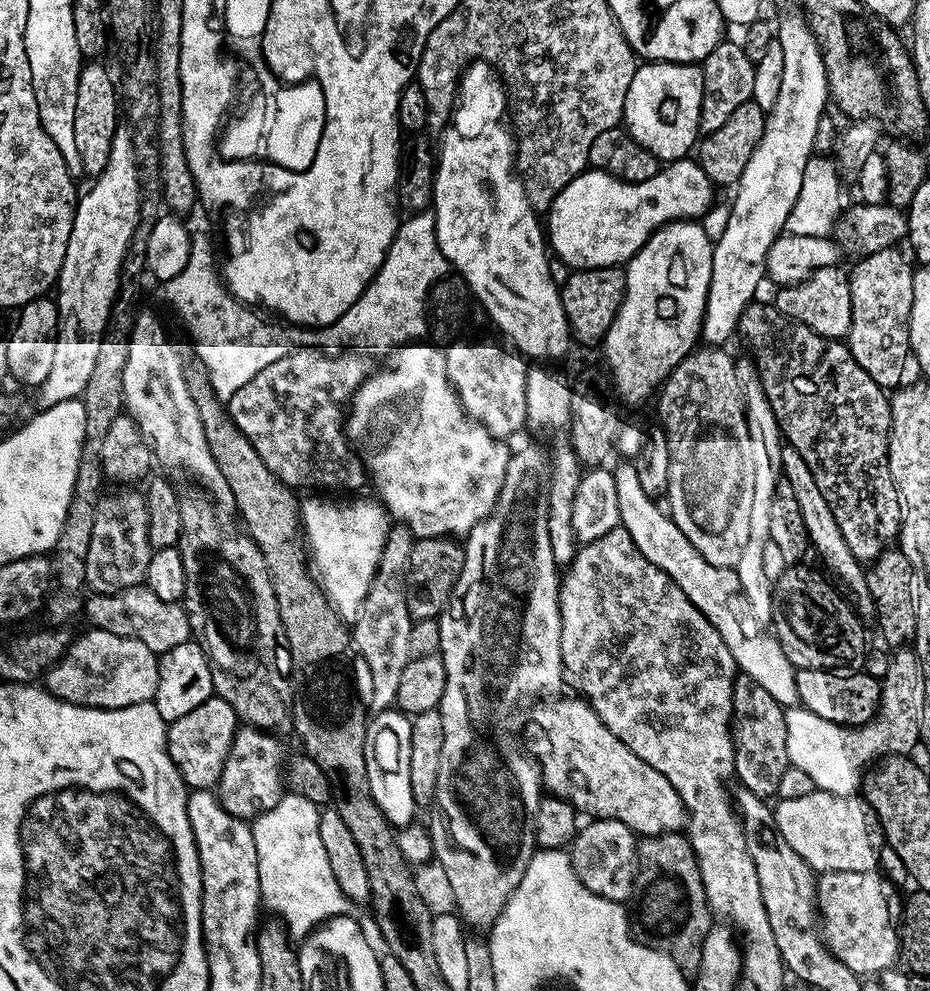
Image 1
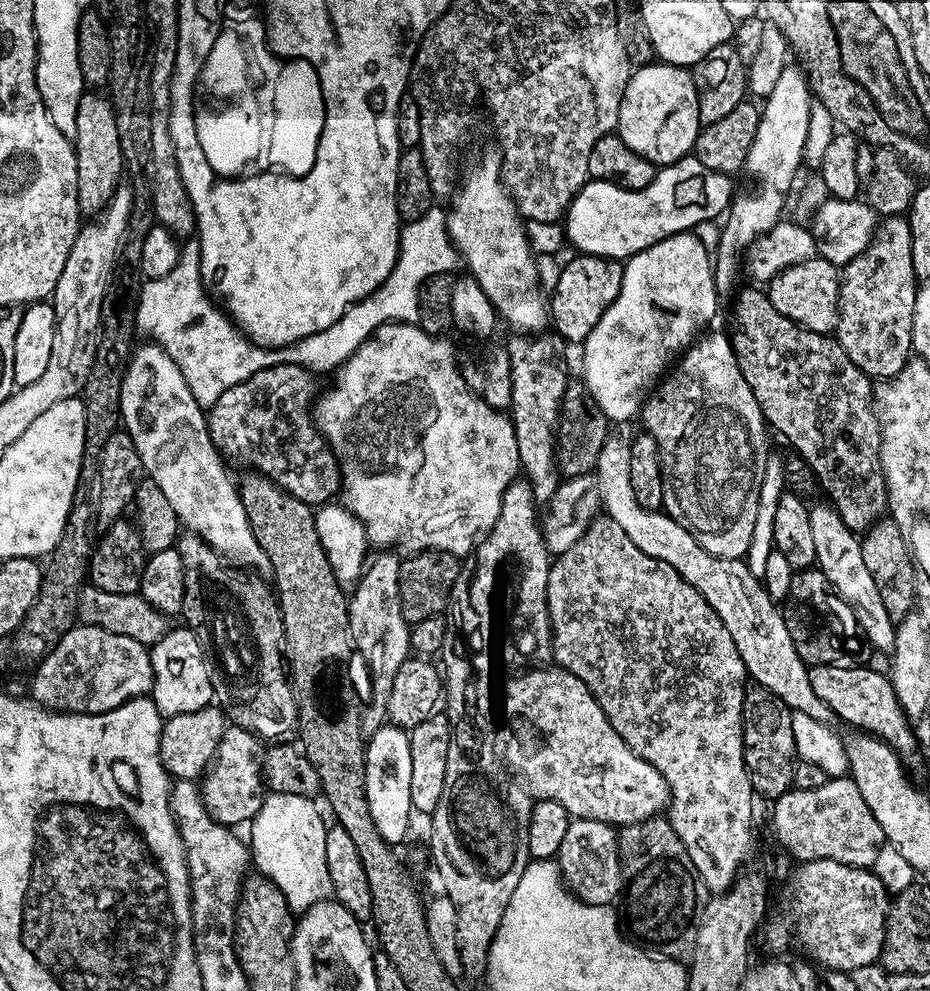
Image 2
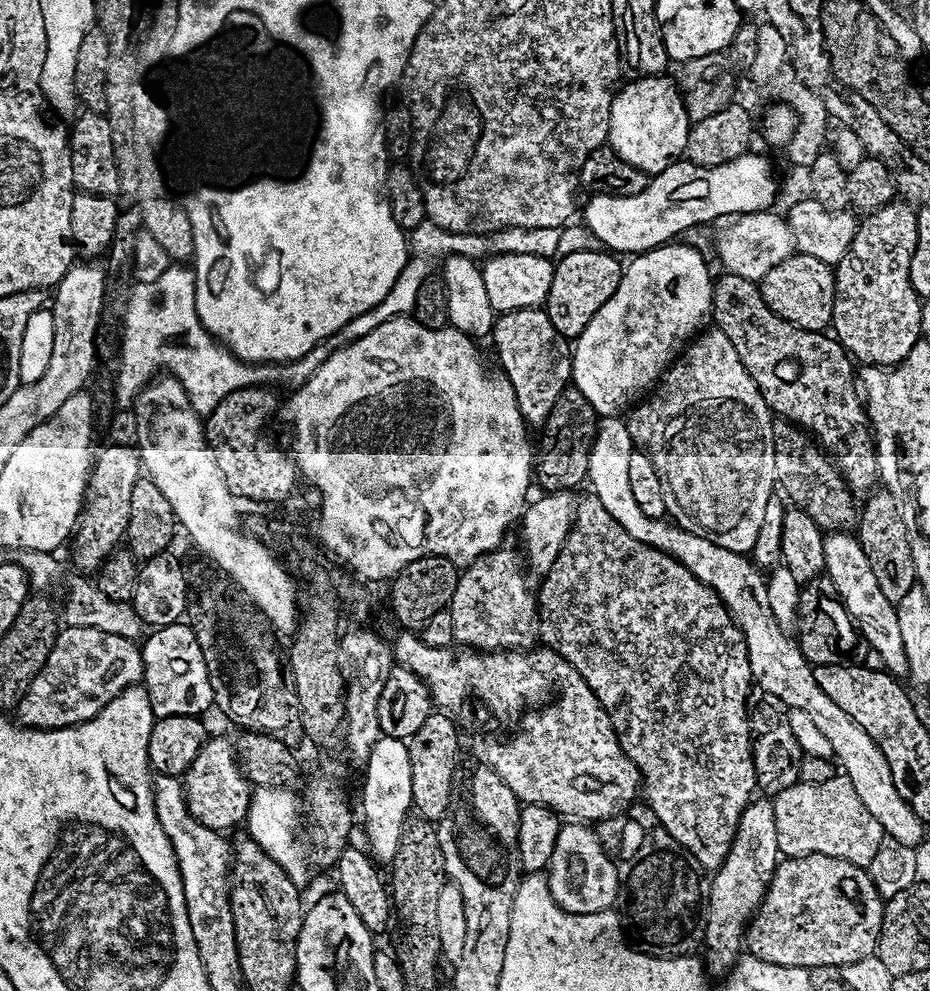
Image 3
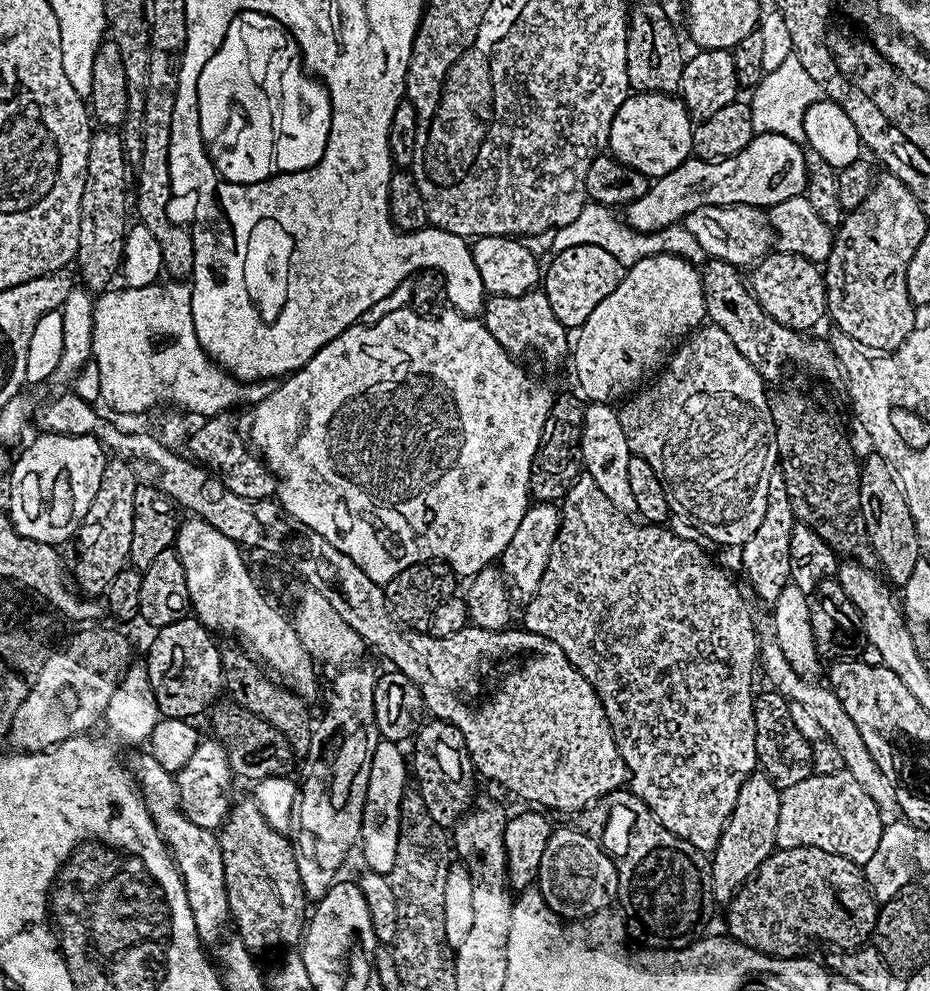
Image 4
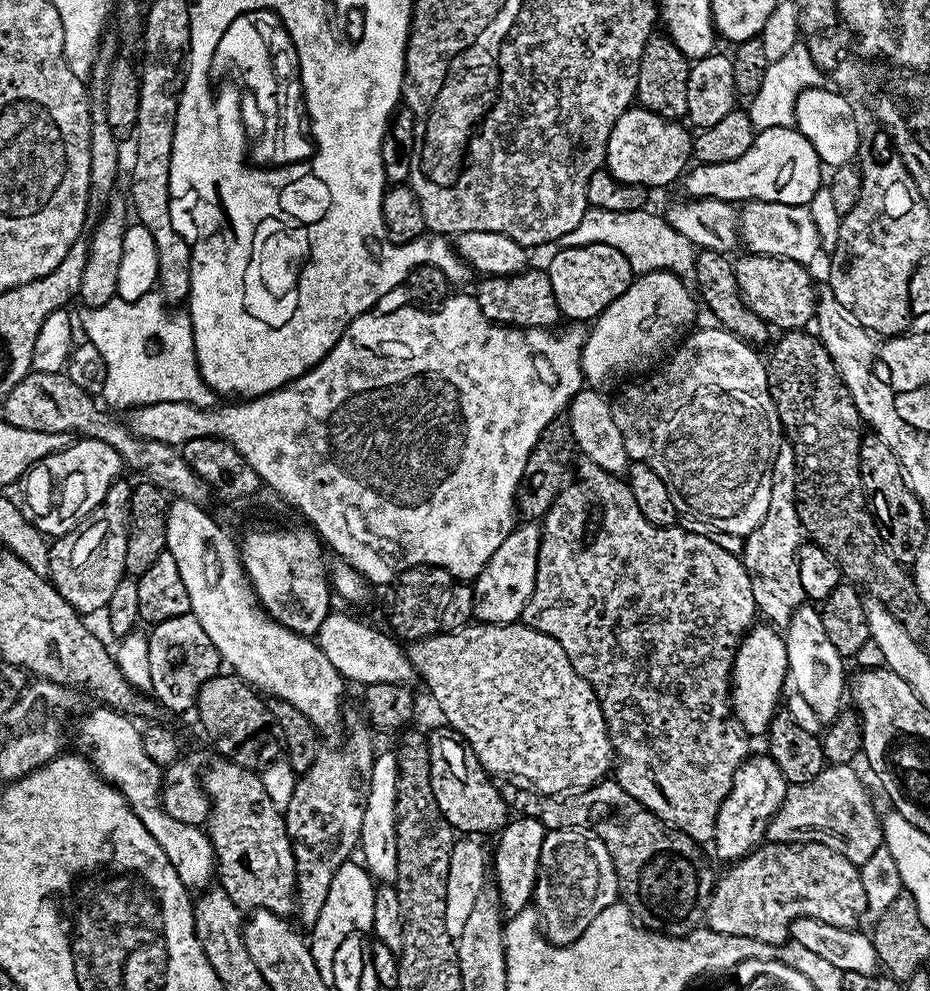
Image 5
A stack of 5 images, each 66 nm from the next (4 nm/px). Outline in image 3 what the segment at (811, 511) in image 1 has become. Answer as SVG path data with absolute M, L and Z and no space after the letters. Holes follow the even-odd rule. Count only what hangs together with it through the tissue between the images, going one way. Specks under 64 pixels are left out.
M829 531L824 537L824 546L824 572L832 583L831 591L852 617L867 647L882 654L882 662L889 673L907 673L909 666L906 646L902 642L902 629L898 627L896 605L890 602L890 598L882 595L882 590L874 579L874 569L870 567L870 558L866 558L859 539L851 531Z

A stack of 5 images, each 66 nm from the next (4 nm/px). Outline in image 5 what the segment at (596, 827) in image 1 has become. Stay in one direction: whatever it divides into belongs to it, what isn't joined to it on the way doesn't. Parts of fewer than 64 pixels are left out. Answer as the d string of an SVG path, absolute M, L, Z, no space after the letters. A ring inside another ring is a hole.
M552 830L542 842L534 907L548 943L557 946L573 944L606 906L618 900L614 862L603 840L592 838L587 844L578 833L576 830Z

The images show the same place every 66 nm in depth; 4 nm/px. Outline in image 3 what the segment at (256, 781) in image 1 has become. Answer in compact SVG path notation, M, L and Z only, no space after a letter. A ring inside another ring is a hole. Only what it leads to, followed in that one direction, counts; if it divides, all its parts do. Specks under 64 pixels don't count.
M209 735L202 750L198 750L198 758L194 758L194 762L190 762L185 770L182 783L188 809L194 818L198 818L198 822L202 822L202 826L210 826L210 830L224 834L227 828L235 824L243 825L247 821L254 788L240 769L240 761L236 759L236 749L231 739Z

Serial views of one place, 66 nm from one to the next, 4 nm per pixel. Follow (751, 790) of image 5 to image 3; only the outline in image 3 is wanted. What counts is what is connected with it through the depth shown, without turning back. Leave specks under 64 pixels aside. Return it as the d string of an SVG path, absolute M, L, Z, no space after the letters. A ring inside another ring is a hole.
M753 799L740 815L730 850L722 866L711 873L710 887L706 892L702 944L705 949L708 947L706 964L711 971L713 968L716 972L727 973L740 959L741 949L745 947L744 934L748 921L758 910L780 859L778 830L774 826L772 800Z

